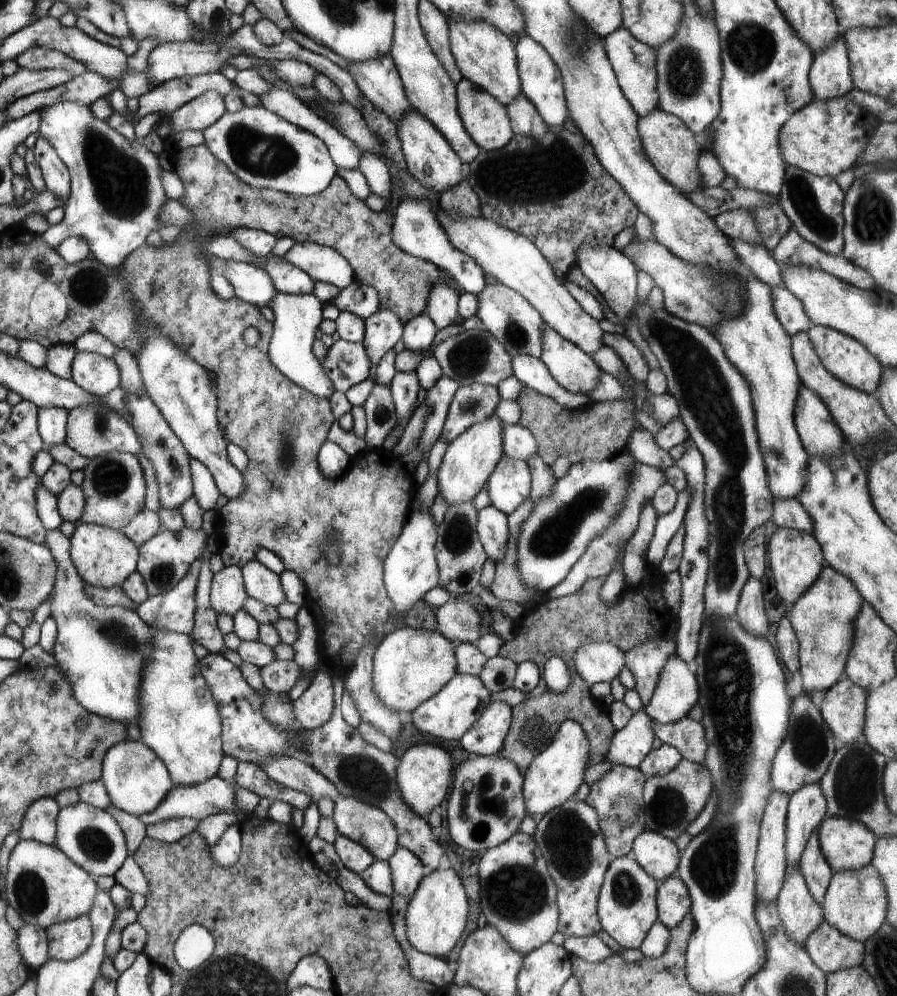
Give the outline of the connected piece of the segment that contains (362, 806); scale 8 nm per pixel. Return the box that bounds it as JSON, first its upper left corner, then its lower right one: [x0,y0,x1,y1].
[331,794,399,862]

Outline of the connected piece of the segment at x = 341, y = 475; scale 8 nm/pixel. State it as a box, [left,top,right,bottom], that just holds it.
[317,442,355,480]

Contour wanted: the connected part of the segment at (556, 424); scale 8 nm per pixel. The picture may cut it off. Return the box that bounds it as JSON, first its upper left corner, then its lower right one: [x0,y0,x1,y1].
[517,374,643,466]

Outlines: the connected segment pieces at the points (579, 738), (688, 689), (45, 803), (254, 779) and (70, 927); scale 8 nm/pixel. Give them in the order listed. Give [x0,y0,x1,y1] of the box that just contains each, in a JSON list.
[[523,720,589,818],[643,656,699,724],[15,798,59,846],[235,762,311,812],[45,914,95,962]]

